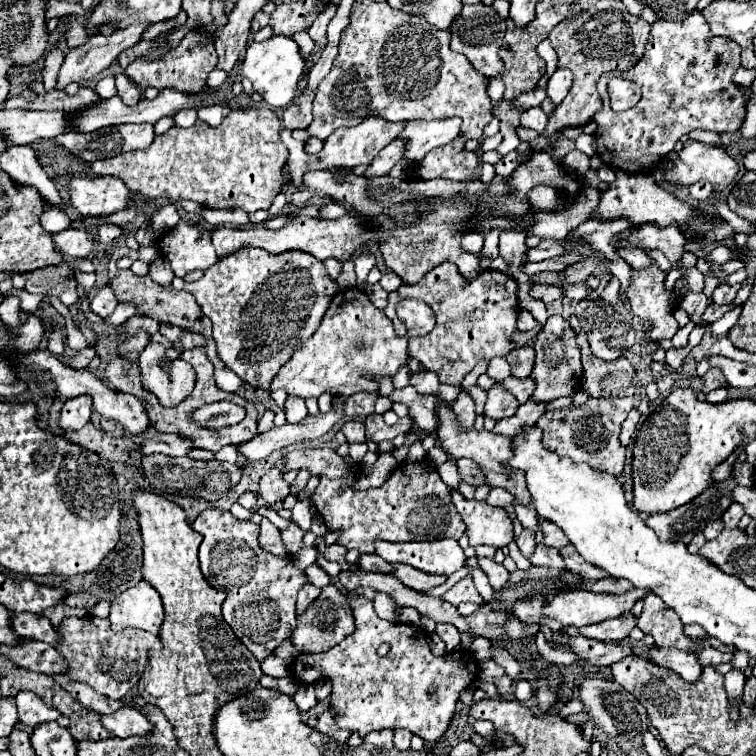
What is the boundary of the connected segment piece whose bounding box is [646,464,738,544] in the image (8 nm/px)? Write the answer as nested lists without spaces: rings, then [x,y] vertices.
[[[734,464],[730,466],[730,476],[724,480],[724,482],[714,482],[712,486],[708,486],[702,494],[698,494],[692,502],[676,508],[676,510],[670,510],[670,512],[660,512],[660,514],[652,514],[646,518],[646,524],[658,534],[660,540],[678,540],[688,544],[692,540],[692,536],[696,532],[702,532],[704,526],[712,520],[718,520],[720,514],[724,514],[724,510],[732,504],[732,490],[736,488],[736,480],[734,480],[734,472],[732,472]]]

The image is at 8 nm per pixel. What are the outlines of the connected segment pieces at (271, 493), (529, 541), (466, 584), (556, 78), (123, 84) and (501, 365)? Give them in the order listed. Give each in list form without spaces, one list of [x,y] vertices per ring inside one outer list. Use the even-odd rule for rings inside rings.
[[[274,466],[260,478],[260,490],[258,494],[264,498],[266,504],[282,502],[290,494],[290,484],[284,480],[282,468]]]
[[[522,532],[520,538],[516,538],[516,544],[520,548],[520,552],[530,558],[532,556],[532,550],[536,548],[536,542],[534,542],[534,534],[532,532]]]
[[[466,576],[462,578],[452,590],[448,590],[442,600],[458,606],[462,602],[476,602],[476,604],[482,604],[482,596],[478,594],[478,590],[474,588],[474,582],[472,582],[472,576]]]
[[[556,70],[550,80],[548,80],[548,86],[546,86],[546,96],[558,104],[560,100],[564,100],[564,96],[568,94],[570,90],[570,84],[572,84],[572,74],[566,72],[566,70]]]
[[[118,74],[118,76],[116,76],[116,88],[118,88],[118,96],[120,96],[122,102],[128,104],[128,106],[136,104],[136,102],[142,98],[140,88],[138,88],[126,74]]]
[[[490,360],[486,374],[488,374],[492,380],[500,382],[502,378],[508,376],[508,362],[506,362],[506,360]]]

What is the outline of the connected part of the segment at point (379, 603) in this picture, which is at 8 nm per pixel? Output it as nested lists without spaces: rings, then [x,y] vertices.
[[[376,594],[376,598],[374,598],[374,608],[376,608],[376,614],[380,616],[380,618],[384,618],[384,620],[388,620],[388,622],[398,622],[398,616],[396,616],[396,610],[394,610],[394,606],[396,606],[396,602],[392,600],[392,596],[388,596],[388,594]]]

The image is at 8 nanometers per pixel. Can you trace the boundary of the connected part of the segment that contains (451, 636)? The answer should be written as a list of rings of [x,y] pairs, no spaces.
[[[436,624],[436,634],[444,640],[448,652],[452,652],[452,650],[458,648],[458,644],[460,644],[460,632],[458,632],[458,628],[454,624]]]

